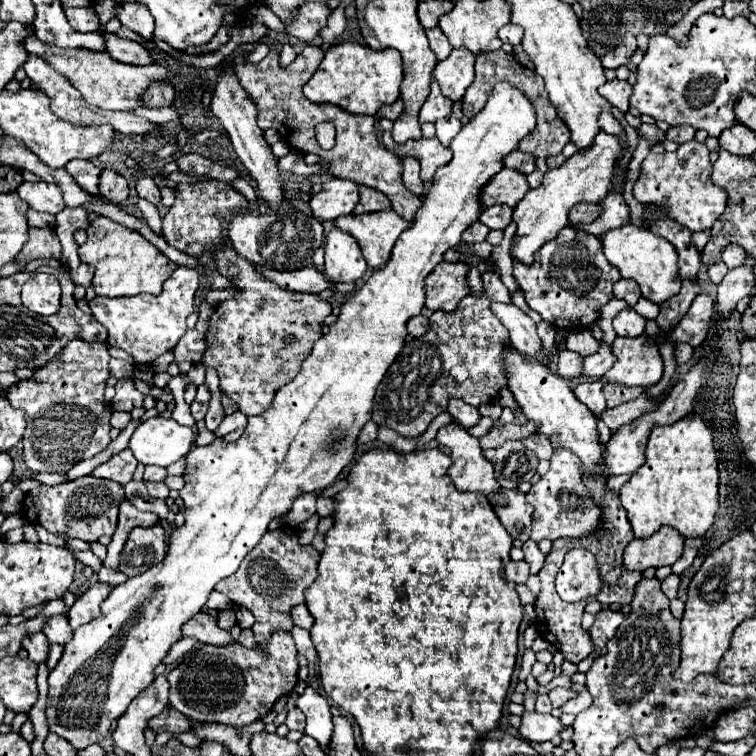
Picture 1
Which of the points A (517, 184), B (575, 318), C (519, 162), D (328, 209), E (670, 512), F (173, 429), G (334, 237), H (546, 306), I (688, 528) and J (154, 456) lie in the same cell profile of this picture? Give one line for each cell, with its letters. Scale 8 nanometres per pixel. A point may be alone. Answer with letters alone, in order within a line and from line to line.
A
B H
C
D
E I
F J
G

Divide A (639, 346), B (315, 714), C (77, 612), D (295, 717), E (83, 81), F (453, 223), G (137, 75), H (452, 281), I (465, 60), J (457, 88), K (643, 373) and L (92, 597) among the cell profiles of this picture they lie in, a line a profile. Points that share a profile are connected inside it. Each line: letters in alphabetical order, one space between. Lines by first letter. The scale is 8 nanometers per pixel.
A K
B
C L
D
E G
F
H
I J

